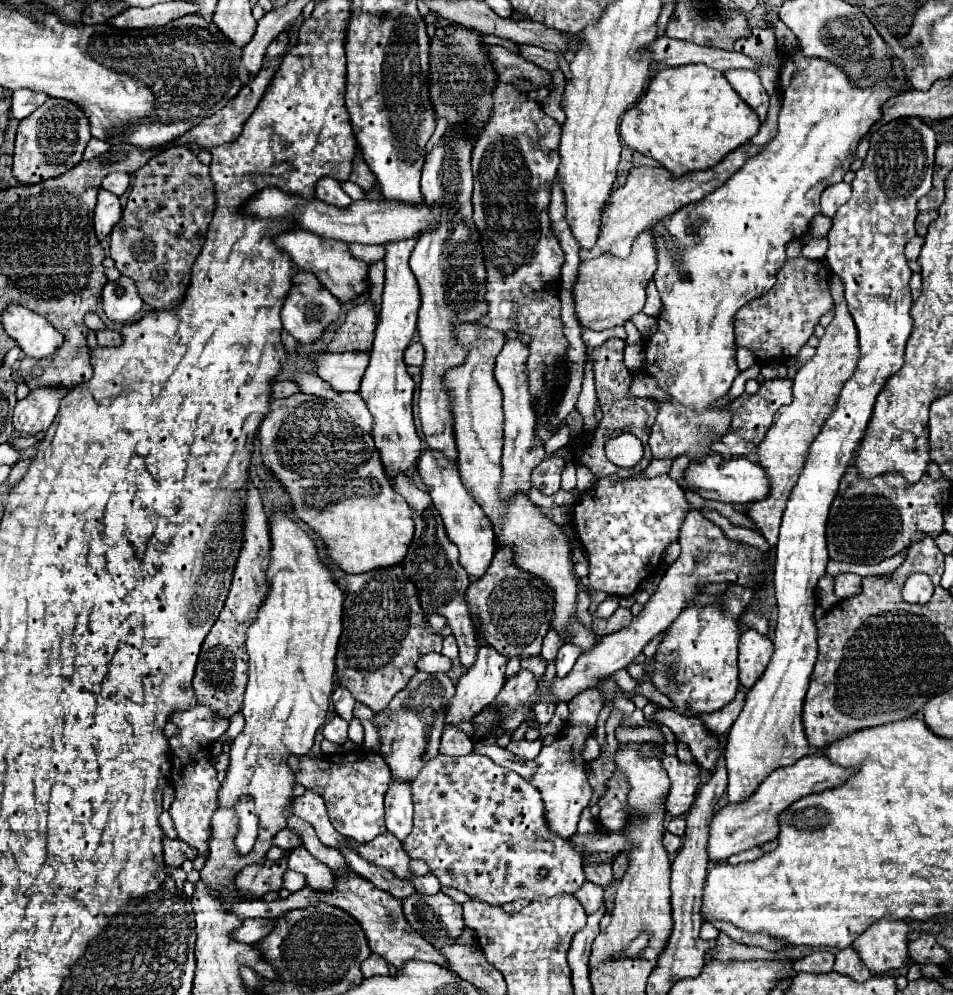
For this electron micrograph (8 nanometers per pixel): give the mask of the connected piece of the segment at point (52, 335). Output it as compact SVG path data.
M9 306L3 312L3 326L29 358L43 360L53 356L63 344L63 334L59 334L43 316L23 306Z

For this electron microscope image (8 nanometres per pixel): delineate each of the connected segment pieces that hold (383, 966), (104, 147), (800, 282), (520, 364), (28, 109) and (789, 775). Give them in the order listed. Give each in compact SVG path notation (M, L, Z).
M371 954L371 956L361 964L361 972L363 972L365 978L371 978L371 976L377 976L377 974L389 974L389 968L387 968L387 962L385 962L381 956Z
M91 138L89 144L87 144L87 148L85 148L85 152L83 152L83 158L89 160L89 158L95 158L95 156L107 152L107 150L109 150L109 144L107 142L97 140L97 138Z
M805 256L787 258L783 270L777 272L775 286L761 298L743 306L735 316L735 340L737 346L743 346L757 354L761 364L771 362L789 362L803 344L807 344L813 334L819 318L835 308L835 302L829 292L829 270L825 260L811 260Z
M507 340L505 342L505 346L503 346L503 350L501 350L501 354L497 356L497 364L495 364L495 378L497 378L497 382L499 382L499 386L501 386L501 390L503 390L503 412L505 412L505 446L503 446L503 484L501 484L501 492L503 492L503 496L511 496L513 492L525 492L525 490L529 490L531 488L531 470L541 462L541 460L545 460L547 456L553 456L553 454L547 454L545 450L543 450L543 446L541 444L537 444L537 438L535 438L535 410L531 408L531 402L529 402L529 386L527 386L527 374L525 374L525 360L527 360L527 344L523 344L523 342L519 342L519 340Z
M15 90L11 98L13 98L11 114L13 114L13 118L17 118L17 120L23 120L27 114L35 112L35 110L47 100L45 94L37 94L37 92L33 92L33 90Z
M815 752L811 756L801 758L793 766L779 768L773 774L769 774L753 792L747 800L739 804L725 804L719 812L715 812L711 826L709 826L709 842L707 842L707 856L711 862L721 862L727 860L733 854L751 850L755 846L761 846L769 840L775 840L779 834L777 826L777 816L783 812L789 804L795 800L813 794L813 792L823 792L827 788L835 788L843 784L851 776L849 770L829 762L823 754Z

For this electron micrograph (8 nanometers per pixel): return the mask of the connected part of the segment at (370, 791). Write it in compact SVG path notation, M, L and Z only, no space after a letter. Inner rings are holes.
M357 750L325 756L323 760L315 760L313 756L301 756L295 780L323 796L333 828L345 838L353 838L363 844L387 830L383 820L383 798L387 792L387 784L391 782L391 772L381 754Z

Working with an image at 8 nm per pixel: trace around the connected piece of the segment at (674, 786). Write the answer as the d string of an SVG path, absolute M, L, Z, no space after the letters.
M661 746L657 748L657 754L663 762L663 768L667 770L671 778L671 792L667 796L667 812L673 816L683 816L689 812L695 792L699 788L699 766L697 764L683 764L677 760L677 756L665 756Z

